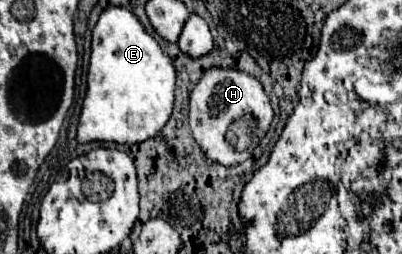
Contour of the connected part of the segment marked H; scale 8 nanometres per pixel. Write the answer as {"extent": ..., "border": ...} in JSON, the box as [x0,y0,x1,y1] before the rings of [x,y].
{"extent":[190,67,274,167],"border":[[[212,67],[202,75],[202,79],[196,83],[196,87],[190,93],[190,131],[192,131],[192,137],[202,147],[202,151],[220,165],[230,167],[230,165],[238,165],[238,163],[246,161],[252,155],[254,147],[258,145],[254,141],[252,147],[248,147],[246,151],[236,151],[226,143],[226,129],[230,127],[230,123],[234,119],[238,119],[246,113],[256,115],[258,129],[260,129],[258,139],[262,139],[268,133],[270,123],[274,119],[272,101],[266,95],[262,83],[244,71]]]}

